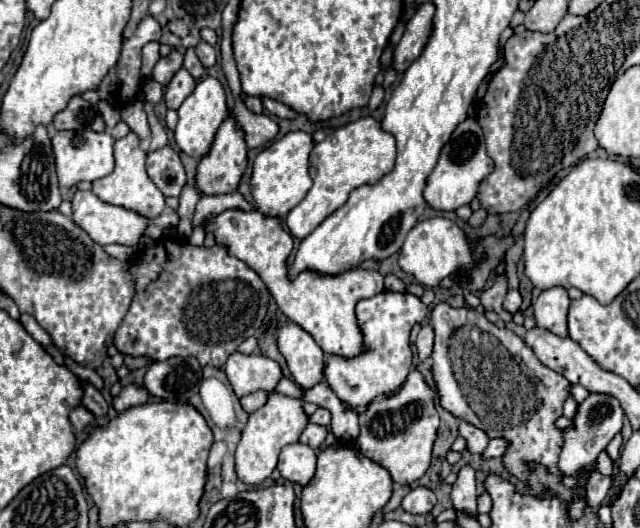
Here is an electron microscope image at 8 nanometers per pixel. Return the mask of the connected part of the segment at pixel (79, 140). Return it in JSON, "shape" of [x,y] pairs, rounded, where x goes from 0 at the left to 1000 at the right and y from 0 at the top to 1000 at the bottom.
{"shape":[[[98,246],[86,250],[83,265],[83,292],[86,292],[86,314],[89,314],[89,337],[92,352],[117,352],[127,341],[155,341],[167,333],[180,318],[177,303],[177,258],[170,250],[145,250],[145,246]]]}

